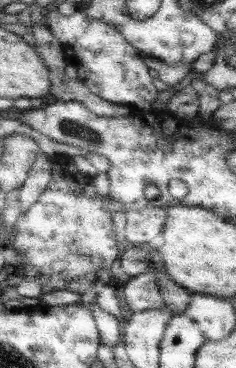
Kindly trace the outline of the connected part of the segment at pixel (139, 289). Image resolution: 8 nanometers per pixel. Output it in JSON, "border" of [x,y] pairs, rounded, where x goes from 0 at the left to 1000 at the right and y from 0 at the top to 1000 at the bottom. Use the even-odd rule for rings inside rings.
{"border":[[[648,739],[530,755],[517,777],[517,815],[564,851],[678,840],[695,832]]]}

